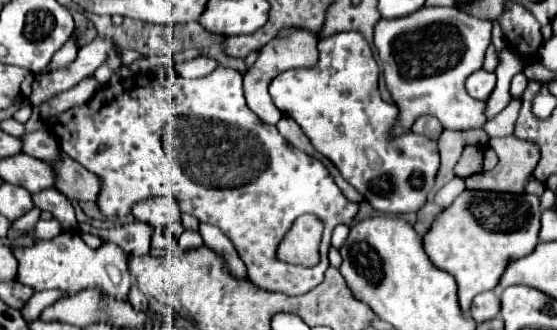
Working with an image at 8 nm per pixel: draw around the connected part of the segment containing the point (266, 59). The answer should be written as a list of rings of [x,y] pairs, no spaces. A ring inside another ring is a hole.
[[[287,27],[280,31],[279,37],[273,38],[267,46],[263,46],[257,62],[247,70],[245,78],[243,78],[243,88],[245,88],[245,96],[247,96],[247,104],[255,110],[255,114],[265,122],[265,124],[277,124],[279,118],[283,116],[271,102],[271,96],[267,92],[271,80],[285,72],[285,70],[291,70],[291,68],[301,68],[301,66],[315,66],[317,60],[319,60],[319,52],[317,52],[317,36],[311,34],[311,32],[295,32],[302,30],[297,27]],[[294,33],[295,34],[292,34]],[[290,35],[289,38],[282,38]]]

